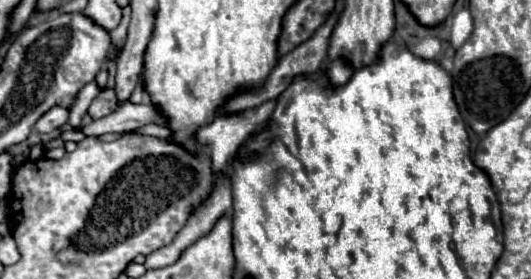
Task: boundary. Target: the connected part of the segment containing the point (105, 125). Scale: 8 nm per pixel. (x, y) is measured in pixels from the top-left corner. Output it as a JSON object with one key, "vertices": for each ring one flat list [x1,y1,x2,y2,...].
{"vertices":[[127,101,127,103,119,105,111,115,101,117,101,119,95,119,89,125,81,127,81,131,87,137,99,137,99,135,105,135,105,133,133,131,133,129,143,127,147,123,165,125,165,119,159,115,159,111,151,103,133,105,133,103]]}

